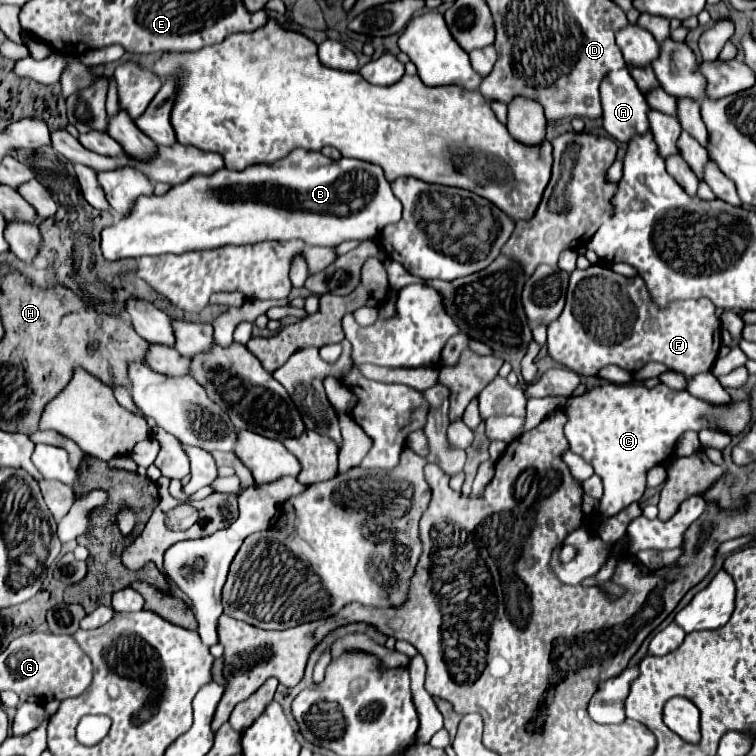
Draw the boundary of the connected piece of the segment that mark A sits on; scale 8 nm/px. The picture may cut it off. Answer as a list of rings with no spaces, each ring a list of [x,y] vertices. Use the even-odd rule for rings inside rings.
[[[626,68],[612,70],[602,78],[600,100],[602,100],[602,126],[614,140],[628,142],[634,134],[642,134],[642,132],[650,130],[648,118],[646,118],[646,112],[650,108],[646,104],[644,94],[640,92],[640,88],[636,86],[636,82],[632,80],[632,76],[628,74]]]

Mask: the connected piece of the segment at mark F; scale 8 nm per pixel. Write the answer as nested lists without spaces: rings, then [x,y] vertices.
[[[594,264],[586,270],[574,270],[570,274],[570,286],[566,294],[566,306],[560,314],[558,320],[548,324],[548,340],[546,340],[546,350],[552,360],[558,364],[572,368],[574,372],[582,376],[594,376],[600,368],[614,364],[620,366],[622,370],[636,372],[640,370],[646,362],[662,362],[670,370],[680,372],[684,376],[694,376],[700,372],[708,372],[714,366],[714,360],[718,358],[720,350],[720,320],[714,314],[712,302],[708,298],[698,298],[698,300],[680,300],[672,302],[666,308],[660,308],[646,284],[636,276],[636,278],[626,278],[616,272],[612,272],[608,266]]]

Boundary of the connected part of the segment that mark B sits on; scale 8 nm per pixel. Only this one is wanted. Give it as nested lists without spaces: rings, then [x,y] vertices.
[[[292,150],[292,154],[288,154],[286,158],[272,162],[272,164],[254,164],[248,166],[246,170],[218,170],[212,176],[192,176],[190,180],[186,180],[184,184],[172,186],[166,194],[162,196],[140,196],[134,204],[132,214],[128,214],[126,218],[116,220],[114,226],[102,230],[102,254],[106,260],[120,260],[120,258],[140,258],[140,256],[158,256],[158,254],[182,254],[188,250],[210,250],[210,248],[218,248],[224,244],[256,244],[262,240],[302,240],[308,246],[338,246],[346,240],[374,240],[382,234],[382,230],[388,224],[398,222],[402,216],[402,204],[400,200],[392,194],[388,180],[384,178],[384,172],[380,166],[372,164],[372,162],[364,162],[364,160],[352,160],[352,158],[340,158],[340,160],[332,160],[326,158],[320,152],[310,152],[310,150]]]

